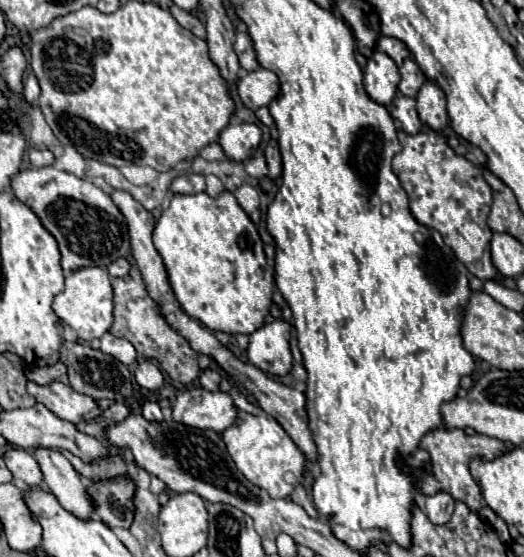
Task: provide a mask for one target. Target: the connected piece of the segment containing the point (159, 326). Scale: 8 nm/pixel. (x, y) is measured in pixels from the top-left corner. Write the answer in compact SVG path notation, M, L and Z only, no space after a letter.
M128 257L128 261L130 261L128 277L112 281L112 287L114 287L114 323L112 323L110 333L114 337L130 341L134 345L138 357L158 361L160 367L168 373L168 377L172 381L180 381L184 385L190 385L200 373L200 367L196 361L198 353L190 347L190 343L176 329L172 329L172 325L168 325L164 315L160 313L160 305L150 297L148 289L144 287L144 279L142 279L134 259Z

